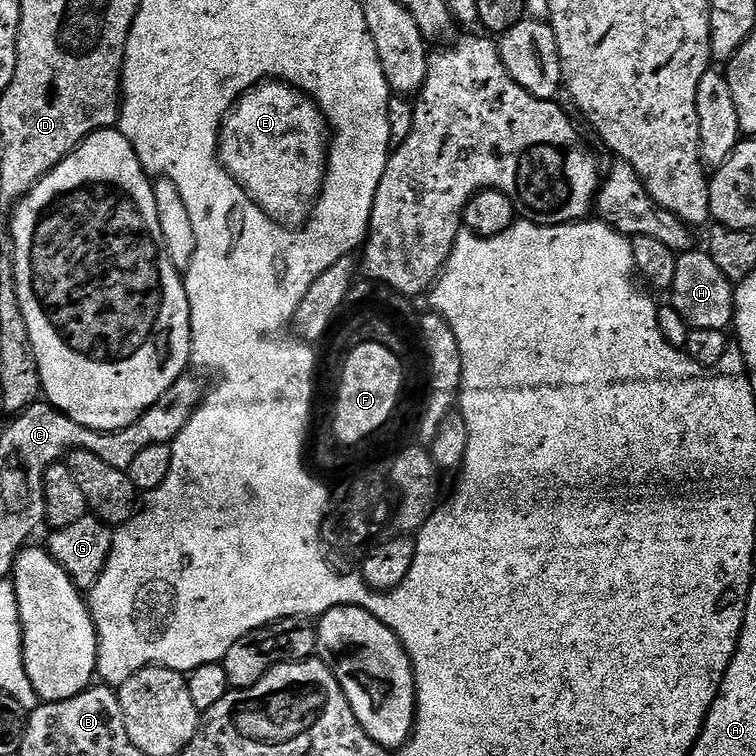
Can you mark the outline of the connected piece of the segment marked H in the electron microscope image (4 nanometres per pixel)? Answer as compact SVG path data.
M707 251L682 252L677 255L676 261L678 262L678 271L674 274L674 286L670 289L671 307L676 308L678 314L682 314L682 318L688 323L689 329L716 331L731 329L736 315L733 281L728 280L726 274L722 274L722 270L718 270L718 266L714 266L714 258L710 258Z

